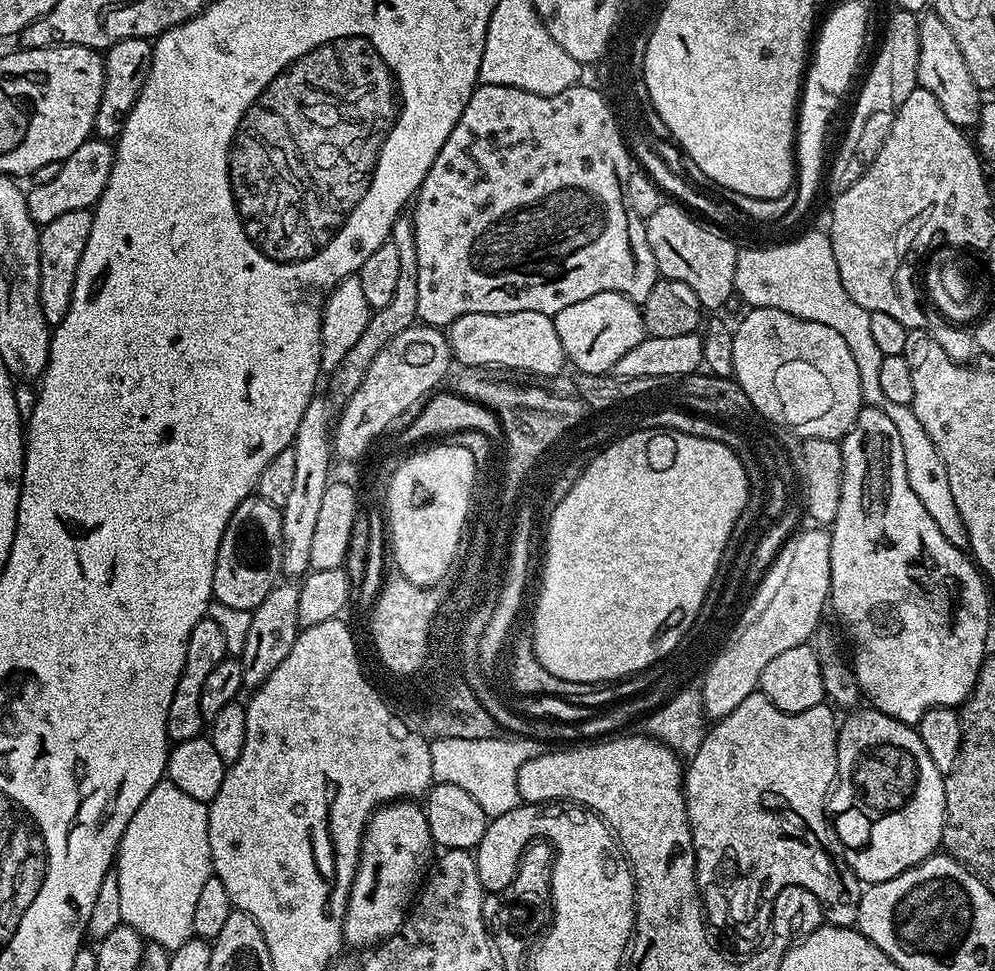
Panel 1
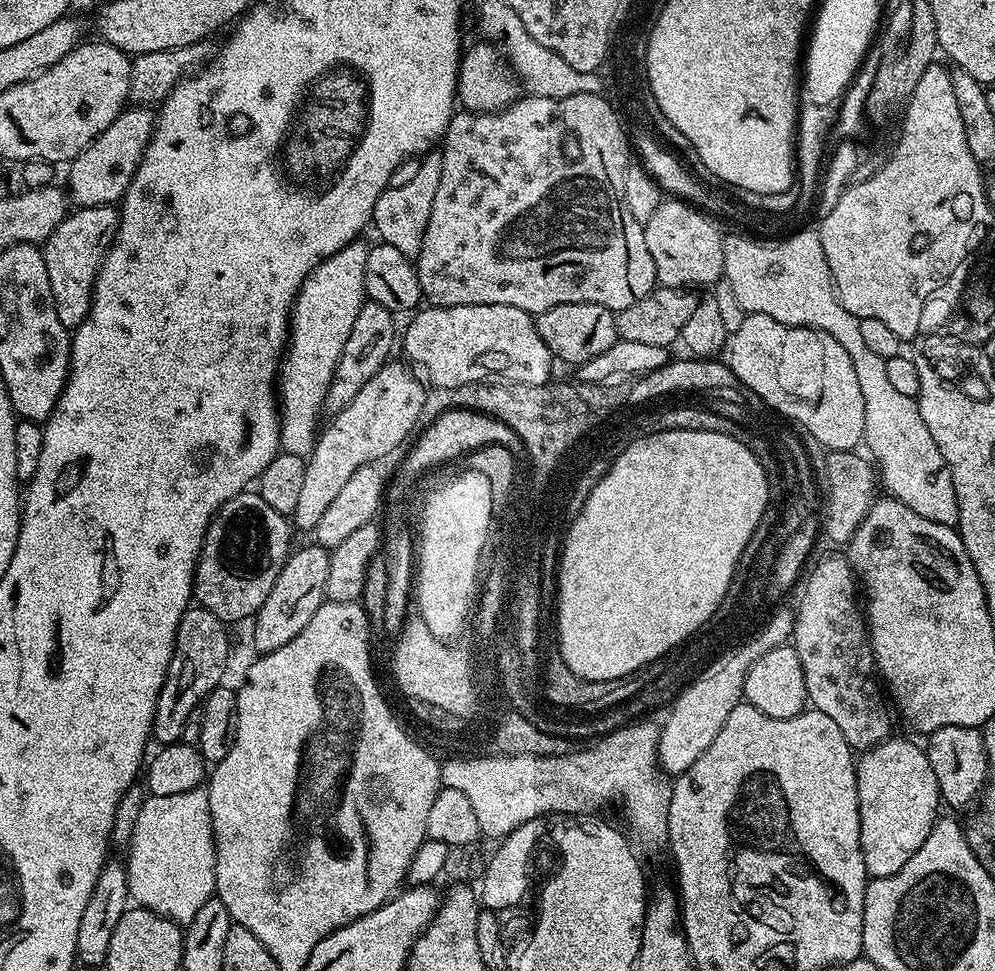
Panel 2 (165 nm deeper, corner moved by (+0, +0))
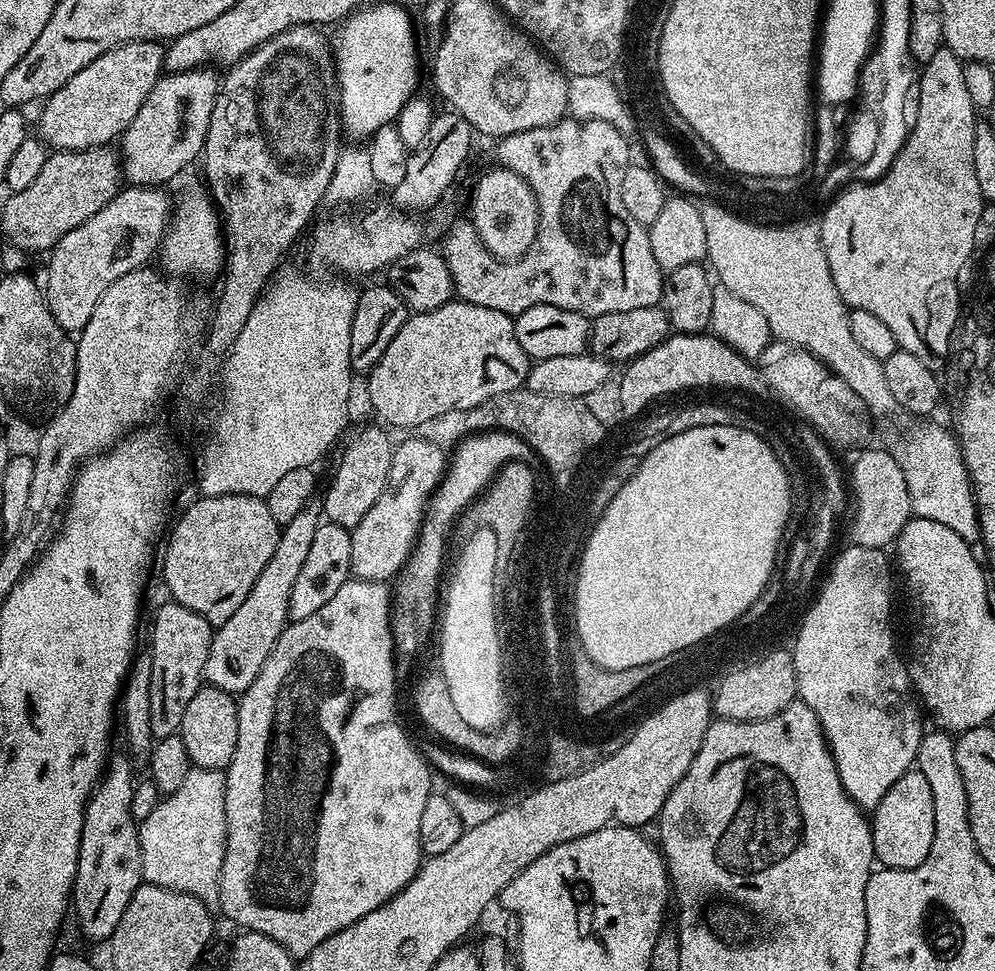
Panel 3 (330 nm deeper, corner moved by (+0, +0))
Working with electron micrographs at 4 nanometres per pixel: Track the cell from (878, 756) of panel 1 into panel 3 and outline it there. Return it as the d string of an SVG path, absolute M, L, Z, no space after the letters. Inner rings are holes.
M910 770L886 790L871 813L872 841L876 860L886 868L913 868L926 862L934 842L934 793L919 770Z

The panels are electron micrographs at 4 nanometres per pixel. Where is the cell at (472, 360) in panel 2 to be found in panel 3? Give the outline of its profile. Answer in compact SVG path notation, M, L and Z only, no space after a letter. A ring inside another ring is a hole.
M456 298L438 306L438 310L409 315L402 330L398 330L390 346L386 346L386 354L382 354L372 371L367 373L368 400L373 410L385 420L385 425L393 424L396 428L426 426L438 418L438 414L470 410L470 406L478 406L478 402L486 402L486 398L494 398L494 394L506 394L525 387L529 367L530 358L522 346L518 346L514 320L509 313L474 306Z

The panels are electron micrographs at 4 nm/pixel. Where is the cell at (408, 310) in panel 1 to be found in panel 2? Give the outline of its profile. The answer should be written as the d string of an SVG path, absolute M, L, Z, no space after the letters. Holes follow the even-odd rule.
M429 151L419 161L420 165L412 172L409 180L393 183L384 189L372 211L371 223L376 224L376 232L383 243L402 250L410 258L419 256L422 250L422 238L430 222L430 210L434 206L434 194L438 191L438 178L442 178L442 158L440 152Z

